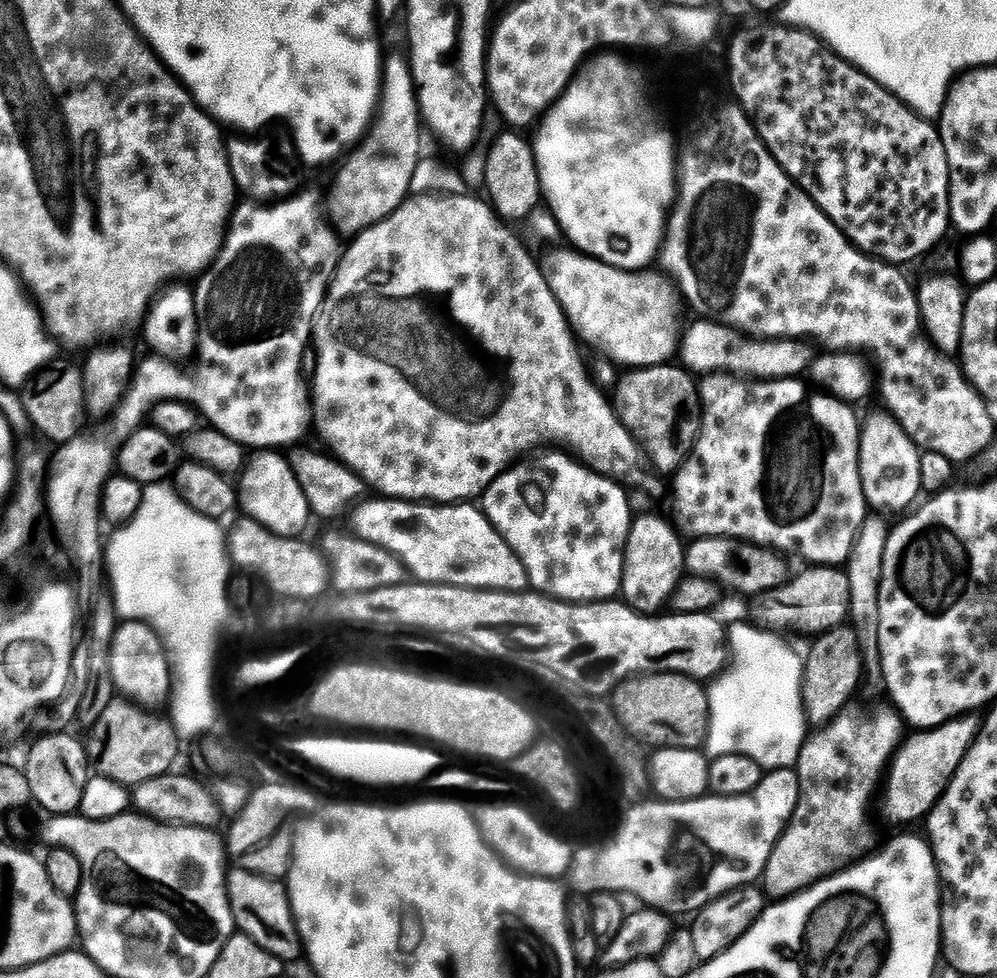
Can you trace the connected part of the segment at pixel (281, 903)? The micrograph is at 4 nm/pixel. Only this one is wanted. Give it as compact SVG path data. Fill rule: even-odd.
M236 866L228 872L228 897L237 929L243 935L254 938L262 950L270 950L270 954L285 962L296 960L299 956L301 959L305 955L304 941L300 938L296 916L292 913L288 889L281 881L267 880Z

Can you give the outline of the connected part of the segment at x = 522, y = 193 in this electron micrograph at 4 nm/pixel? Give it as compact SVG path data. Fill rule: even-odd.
M504 130L500 137L488 148L483 187L488 188L487 199L496 210L496 215L505 221L527 221L542 204L540 175L536 165L533 145L523 140L523 135L512 130ZM516 135L516 136L515 136Z

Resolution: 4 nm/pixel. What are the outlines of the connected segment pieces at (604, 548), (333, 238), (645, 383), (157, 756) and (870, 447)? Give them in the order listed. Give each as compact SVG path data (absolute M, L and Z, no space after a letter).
M560 450L549 452L552 452L549 456L537 455L535 458L532 458L537 458L537 460L529 459L527 462L517 463L515 466L509 467L507 472L503 472L484 492L482 511L487 516L488 521L496 527L498 534L502 534L502 538L510 546L510 550L514 550L514 554L522 562L522 566L528 575L529 585L535 591L549 598L567 600L573 604L611 601L613 598L621 595L620 587L622 586L622 574L624 573L624 551L626 550L626 542L628 541L628 535L632 529L632 521L634 519L634 511L632 512L631 506L628 505L627 494L629 495L629 493L617 481L607 480L604 476L599 476L597 472L593 472L591 468L584 467L579 460L571 455L565 454Z
M301 191L299 194L279 202L273 203L265 212L260 212L261 205L256 202L244 202L239 205L238 211L233 215L226 233L224 248L217 256L216 261L207 272L199 277L198 283L195 285L194 296L198 301L196 305L196 315L200 317L200 335L198 337L198 361L200 365L196 368L193 376L183 376L180 372L168 372L169 365L163 359L151 358L152 360L139 361L138 367L135 369L132 377L132 383L128 385L128 392L124 396L119 407L116 408L114 417L111 419L112 432L117 436L117 441L123 442L126 438L130 438L130 434L134 434L139 428L145 427L146 421L151 417L152 409L157 404L165 402L183 402L193 409L198 410L201 417L204 416L211 427L216 428L222 434L226 434L226 438L230 438L234 442L238 442L246 450L286 450L284 448L296 446L301 443L300 440L313 427L312 405L310 403L310 388L300 377L300 367L304 364L304 351L309 351L310 341L312 338L312 327L316 321L318 310L324 301L324 295L328 293L328 288L332 284L332 279L336 273L336 267L340 264L342 255L342 244L339 237L325 224L322 219L322 204L315 200L310 193Z
M672 362L628 370L623 374L625 376L616 388L616 400L614 396L616 415L639 444L647 463L657 473L675 474L691 456L700 433L702 405L697 377L687 368Z
M114 698L106 710L98 718L96 724L91 725L92 737L87 737L86 747L91 767L95 775L112 779L113 782L135 786L142 782L150 782L150 778L167 776L173 771L176 764L176 755L180 752L181 737L177 736L176 728L172 725L171 719L155 716L155 711L141 706L127 698Z
M881 410L873 416L863 417L860 429L860 473L862 490L873 509L881 508L880 512L884 514L887 514L886 512L904 514L921 499L920 453L921 449L917 448L916 442L908 437L906 430L898 423L895 416Z

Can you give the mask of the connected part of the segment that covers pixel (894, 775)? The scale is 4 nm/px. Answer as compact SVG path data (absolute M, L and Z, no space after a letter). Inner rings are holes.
M969 714L937 728L913 731L901 743L892 757L886 773L886 787L882 792L884 812L894 823L912 824L915 820L923 821L927 817L942 798L946 786L950 786L958 766L962 766L962 758L976 740L981 723L979 715Z

